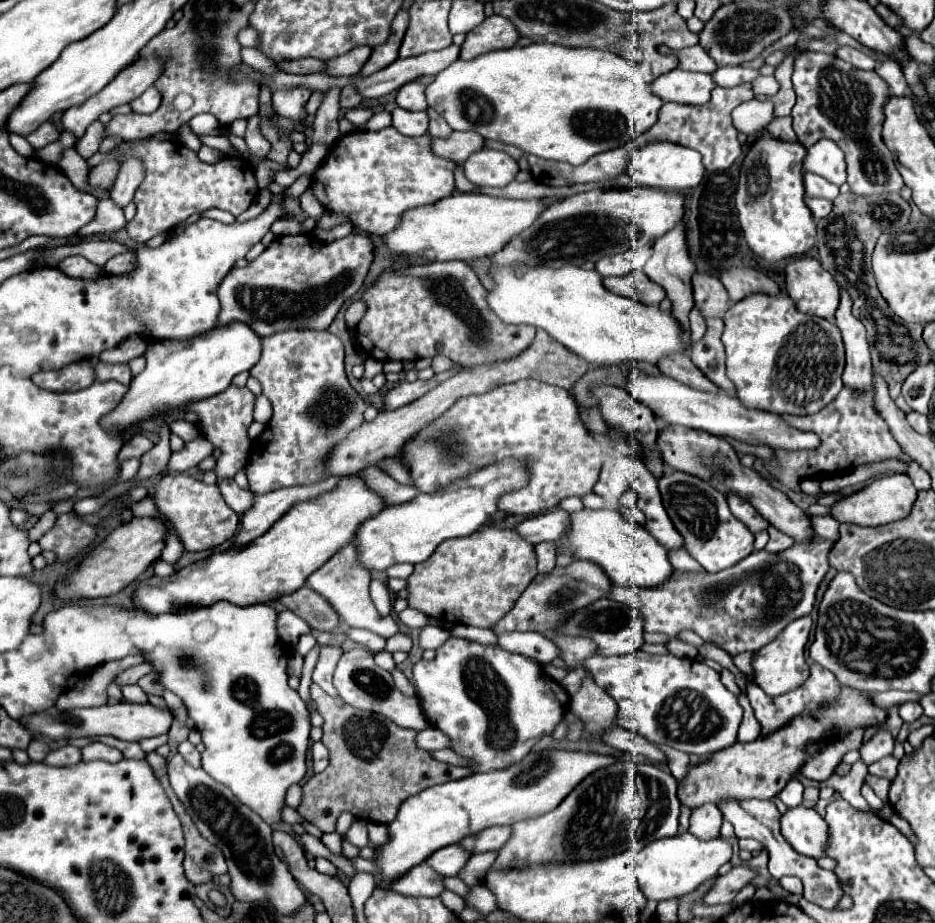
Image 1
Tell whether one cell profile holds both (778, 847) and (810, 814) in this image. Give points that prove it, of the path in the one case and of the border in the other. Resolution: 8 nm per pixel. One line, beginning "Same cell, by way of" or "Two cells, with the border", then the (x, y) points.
Two cells, with the border (781, 815), (780, 832), (785, 841), (797, 853), (817, 860)

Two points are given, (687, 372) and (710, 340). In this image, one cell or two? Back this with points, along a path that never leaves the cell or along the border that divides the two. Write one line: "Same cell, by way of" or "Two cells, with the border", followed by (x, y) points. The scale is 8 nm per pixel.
Two cells, with the border (687, 353), (691, 361), (715, 385), (723, 389), (724, 392)

